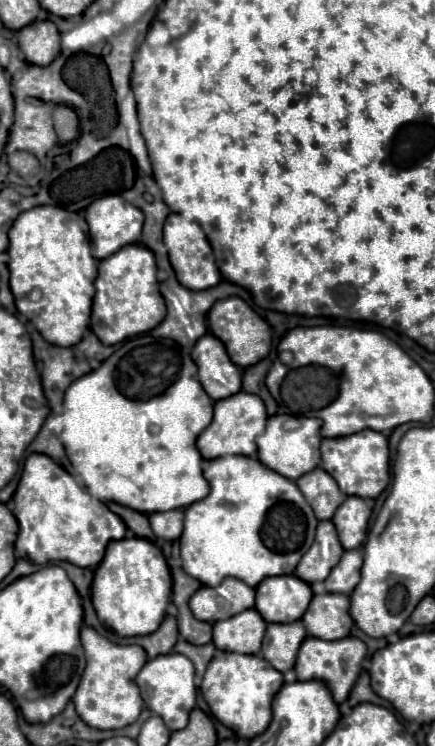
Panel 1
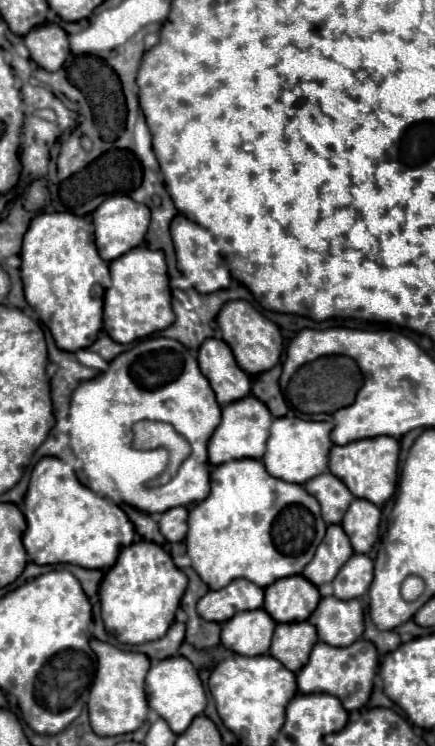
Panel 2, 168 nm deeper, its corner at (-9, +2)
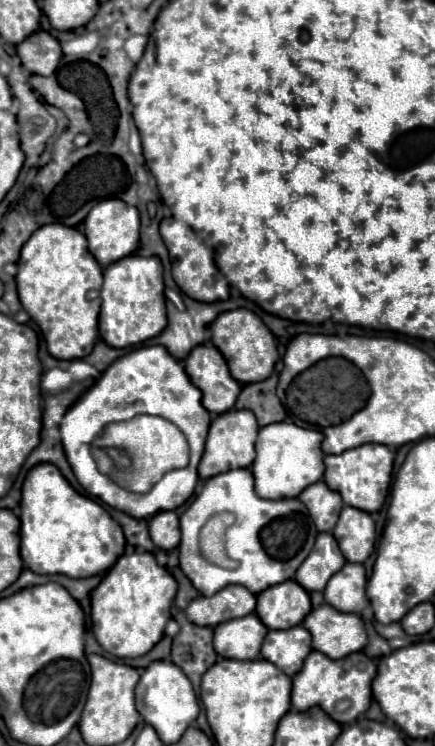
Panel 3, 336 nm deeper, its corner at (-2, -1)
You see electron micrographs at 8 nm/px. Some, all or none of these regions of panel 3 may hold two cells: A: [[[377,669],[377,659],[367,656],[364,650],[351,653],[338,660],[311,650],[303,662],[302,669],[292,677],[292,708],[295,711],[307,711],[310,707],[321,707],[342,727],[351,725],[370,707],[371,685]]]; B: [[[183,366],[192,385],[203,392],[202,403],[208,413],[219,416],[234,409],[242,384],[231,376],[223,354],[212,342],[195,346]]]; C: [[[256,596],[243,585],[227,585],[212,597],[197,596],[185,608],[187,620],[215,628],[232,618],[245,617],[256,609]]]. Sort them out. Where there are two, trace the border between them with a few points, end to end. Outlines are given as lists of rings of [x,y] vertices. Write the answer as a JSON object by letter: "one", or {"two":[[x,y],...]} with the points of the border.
{"A":"one","B":"one","C":"one"}

